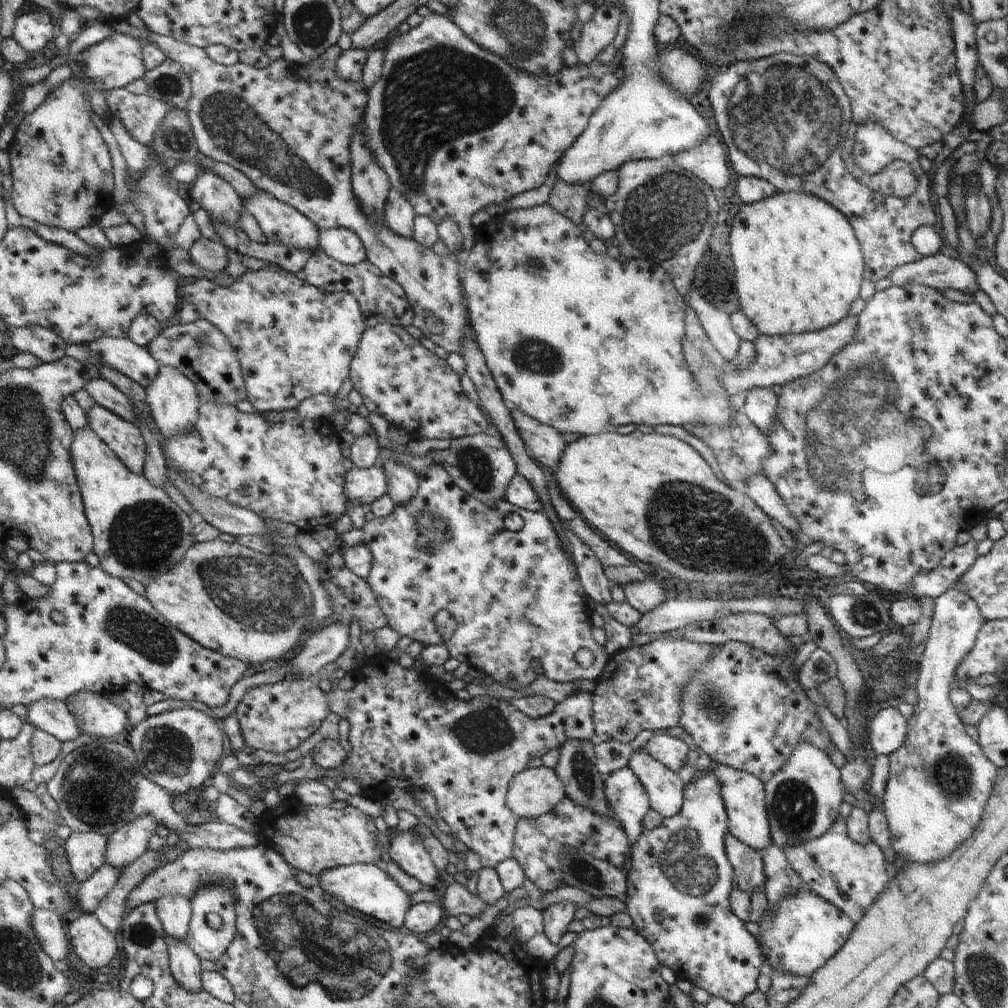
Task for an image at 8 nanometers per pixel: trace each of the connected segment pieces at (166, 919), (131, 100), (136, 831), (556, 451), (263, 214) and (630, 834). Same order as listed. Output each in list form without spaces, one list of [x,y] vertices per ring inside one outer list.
[[[161,896],[153,904],[157,904],[157,916],[165,926],[165,932],[187,940],[193,922],[193,902],[187,896]]]
[[[125,88],[105,92],[105,96],[111,114],[121,118],[131,138],[143,146],[153,144],[163,120],[169,116],[171,110],[177,110],[165,100],[159,100],[155,96],[135,96]]]
[[[139,816],[125,828],[117,830],[109,836],[107,848],[107,864],[117,868],[129,868],[135,860],[149,852],[149,842],[159,830],[159,822],[155,816]]]
[[[513,408],[511,410],[513,418],[515,418],[515,424],[519,428],[519,434],[523,436],[527,448],[529,448],[529,454],[545,468],[551,468],[553,472],[559,470],[561,466],[561,456],[563,456],[563,450],[567,446],[565,438],[563,438],[563,432],[559,432],[557,428],[545,424],[545,422],[539,422],[535,420],[533,416]]]
[[[257,194],[245,200],[245,208],[259,220],[269,244],[295,246],[305,252],[317,252],[321,248],[321,228],[299,208],[271,194]]]
[[[625,766],[605,778],[605,796],[611,806],[613,820],[625,830],[625,836],[633,846],[643,832],[641,820],[651,808],[643,784],[633,770]]]

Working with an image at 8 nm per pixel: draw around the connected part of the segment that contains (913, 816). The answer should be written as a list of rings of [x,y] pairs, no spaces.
[[[959,580],[933,600],[933,608],[929,638],[919,660],[915,682],[917,704],[911,720],[907,720],[907,738],[901,748],[889,756],[889,778],[883,796],[889,846],[905,866],[933,864],[959,848],[977,828],[999,772],[999,768],[985,758],[981,746],[965,734],[965,724],[957,708],[949,702],[955,668],[971,650],[985,618],[977,602],[961,590]]]

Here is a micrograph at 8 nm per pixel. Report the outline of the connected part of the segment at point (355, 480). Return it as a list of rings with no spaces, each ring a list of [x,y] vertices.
[[[379,462],[373,468],[361,470],[353,468],[345,478],[345,492],[351,500],[359,500],[365,504],[375,504],[383,496],[389,494],[389,474],[385,472],[383,464]]]

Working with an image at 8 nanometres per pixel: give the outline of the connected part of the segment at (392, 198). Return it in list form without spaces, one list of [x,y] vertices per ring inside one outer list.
[[[395,188],[391,190],[389,194],[389,202],[387,202],[387,208],[385,208],[385,218],[389,222],[389,226],[405,236],[405,238],[415,238],[415,218],[417,218],[417,210],[413,206],[413,202],[403,194],[403,192],[397,192]]]

